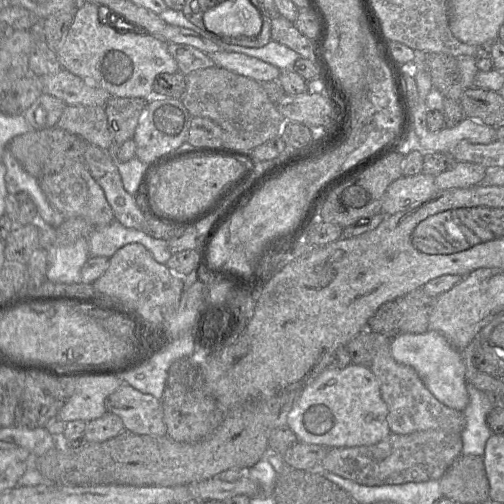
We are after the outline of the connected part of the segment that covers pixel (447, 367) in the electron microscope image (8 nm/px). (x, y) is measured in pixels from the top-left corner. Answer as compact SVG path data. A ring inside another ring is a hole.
M432 330L422 334L401 333L391 340L391 354L397 362L413 368L438 401L449 408L458 411L464 410L468 404L468 391L463 355L460 350L450 344L445 336Z

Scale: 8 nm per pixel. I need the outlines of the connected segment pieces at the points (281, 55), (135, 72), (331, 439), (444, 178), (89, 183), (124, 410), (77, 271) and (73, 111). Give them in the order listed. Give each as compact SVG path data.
M203 31L204 36L214 43L216 43L222 51L230 51L255 57L266 63L269 63L281 70L293 70L295 62L301 58L301 56L274 40L271 40L267 45L260 48L243 47L234 44L227 44L220 39L217 35Z
M80 1L74 19L57 51L61 69L107 91L111 97L153 97L153 83L160 74L179 71L176 60L167 49L168 43L147 31L129 33L131 26L121 18L106 16L99 6Z
M350 364L344 369L328 367L298 396L287 414L285 423L296 434L299 442L331 448L370 446L390 434L388 407L381 395L380 383L367 366Z
M457 162L456 165L436 176L439 191L451 188L467 188L480 184L488 168L473 162Z
M83 160L75 161L58 173L36 178L49 202L65 217L83 217L92 227L106 226L114 220L113 211L99 184L92 178Z
M126 382L105 400L107 412L119 416L125 430L138 435L166 436L161 401Z
M89 236L79 237L65 246L48 250L46 279L56 283L81 283L81 268L89 258Z
M66 105L56 127L81 137L86 143L102 149L111 148L104 106Z

